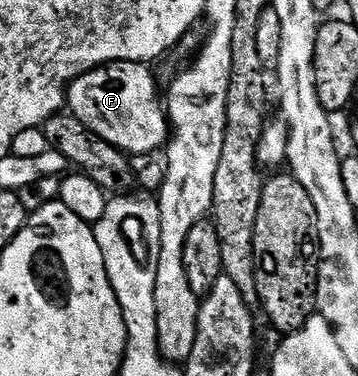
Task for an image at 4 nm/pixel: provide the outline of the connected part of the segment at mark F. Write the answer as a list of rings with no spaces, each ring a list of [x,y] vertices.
[[[108,62],[85,72],[67,88],[70,113],[128,156],[162,151],[169,141],[169,119],[151,69],[141,62]]]

